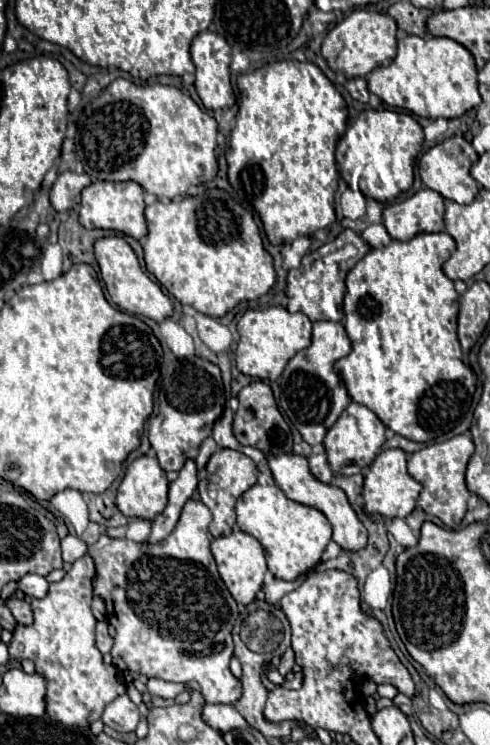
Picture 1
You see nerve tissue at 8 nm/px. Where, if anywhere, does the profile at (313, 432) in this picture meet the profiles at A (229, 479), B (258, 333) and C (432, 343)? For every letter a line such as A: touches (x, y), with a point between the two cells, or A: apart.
A: apart
B: touches (297, 353)
C: touches (343, 357)

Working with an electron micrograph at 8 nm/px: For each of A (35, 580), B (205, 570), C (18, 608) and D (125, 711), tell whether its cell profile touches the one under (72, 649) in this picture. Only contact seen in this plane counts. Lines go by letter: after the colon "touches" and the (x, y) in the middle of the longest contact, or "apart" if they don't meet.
A: touches (46, 593)
B: touches (94, 574)
C: touches (32, 615)
D: touches (110, 702)

